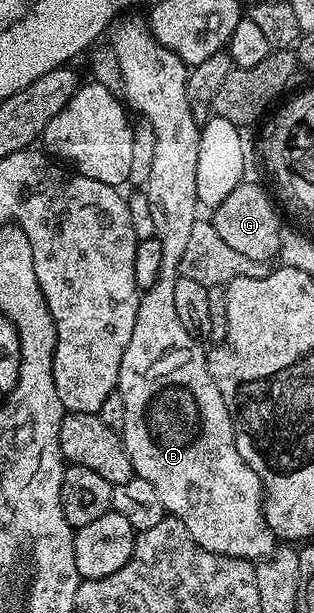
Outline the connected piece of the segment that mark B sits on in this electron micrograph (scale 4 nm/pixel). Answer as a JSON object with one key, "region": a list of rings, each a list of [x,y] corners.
{"region":[[[131,16],[116,17],[115,21],[108,26],[105,38],[113,48],[113,52],[117,52],[117,60],[121,63],[121,76],[125,80],[122,97],[125,99],[126,105],[132,111],[135,109],[140,114],[138,117],[151,125],[153,136],[157,140],[157,149],[153,156],[153,168],[149,171],[149,180],[145,187],[145,193],[148,198],[150,215],[153,218],[154,238],[161,240],[161,268],[159,269],[159,275],[153,284],[153,288],[142,291],[139,307],[137,308],[137,324],[133,324],[133,336],[129,336],[129,344],[125,348],[125,356],[121,356],[121,372],[119,373],[117,393],[121,396],[121,400],[125,400],[125,424],[121,431],[123,447],[129,452],[131,467],[134,473],[140,478],[149,480],[149,484],[153,484],[153,489],[157,491],[157,496],[161,496],[161,504],[164,511],[172,518],[179,518],[181,524],[185,524],[189,536],[197,545],[214,554],[224,554],[230,558],[262,560],[270,556],[275,551],[277,545],[276,536],[269,528],[269,524],[263,515],[263,499],[265,497],[263,484],[260,482],[257,472],[253,472],[253,468],[249,468],[249,464],[245,464],[245,460],[241,460],[241,452],[237,452],[229,408],[225,408],[225,400],[221,400],[221,392],[217,392],[217,384],[213,380],[213,376],[209,376],[209,372],[207,371],[207,354],[205,350],[199,347],[202,345],[193,336],[189,336],[189,332],[185,332],[185,327],[181,325],[181,319],[177,316],[177,307],[173,301],[173,284],[179,274],[181,256],[185,256],[185,248],[189,245],[189,235],[193,232],[193,224],[200,221],[201,218],[201,214],[199,214],[199,212],[201,213],[201,205],[197,196],[197,160],[201,126],[189,108],[189,96],[185,96],[189,66],[179,59],[173,51],[167,47],[163,47],[154,38],[148,23],[142,17],[141,19],[127,17]]]}

